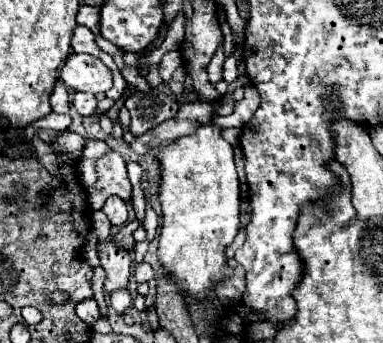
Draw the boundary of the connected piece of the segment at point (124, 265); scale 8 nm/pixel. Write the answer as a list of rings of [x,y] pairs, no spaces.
[[[93,213],[91,225],[97,233],[97,253],[101,267],[107,273],[105,293],[127,287],[127,281],[131,277],[131,255],[123,247],[117,247],[117,243],[113,241],[111,223],[107,221],[105,213]]]

